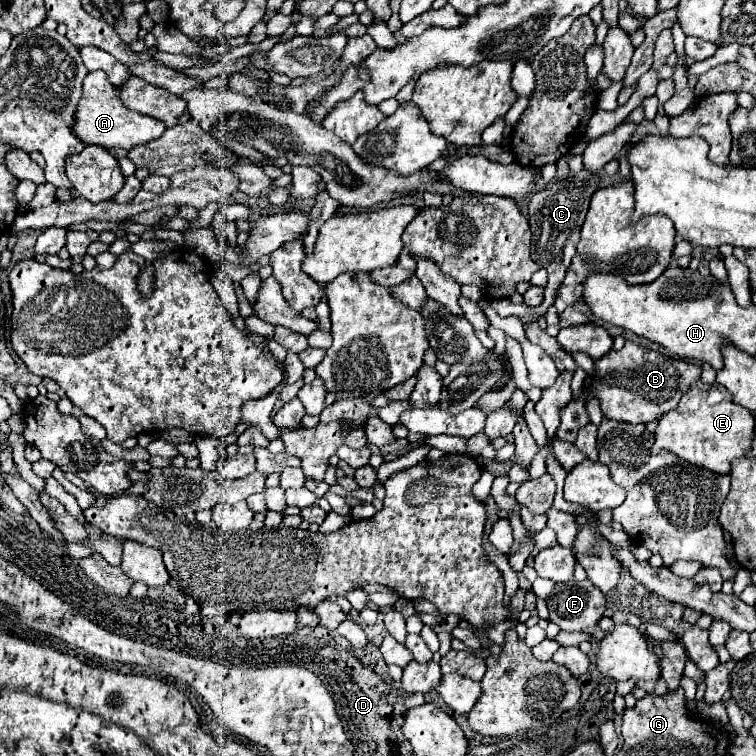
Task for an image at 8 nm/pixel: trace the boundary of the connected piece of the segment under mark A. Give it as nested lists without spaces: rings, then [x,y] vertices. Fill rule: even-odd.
[[[88,72],[82,84],[82,98],[80,98],[80,104],[76,104],[74,124],[72,124],[72,132],[84,144],[96,144],[108,150],[122,148],[128,152],[140,144],[148,144],[150,140],[156,140],[164,130],[166,126],[160,124],[160,120],[154,120],[124,108],[124,104],[116,98],[116,88],[108,84],[108,78],[104,76],[104,72]]]

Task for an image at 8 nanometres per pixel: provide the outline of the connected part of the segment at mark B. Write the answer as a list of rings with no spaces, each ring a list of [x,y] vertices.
[[[626,342],[622,350],[610,350],[600,360],[594,360],[594,384],[584,386],[580,396],[574,396],[560,412],[560,428],[556,438],[564,442],[576,440],[576,430],[590,422],[586,414],[586,400],[596,398],[600,402],[602,414],[608,420],[646,424],[660,420],[660,416],[676,408],[678,400],[688,392],[688,388],[700,378],[700,366],[664,356],[656,350],[646,350],[634,342]]]

